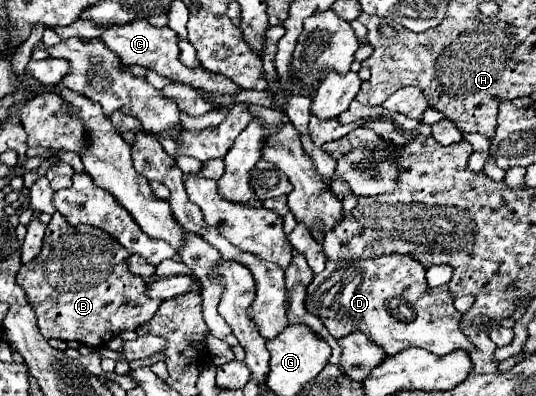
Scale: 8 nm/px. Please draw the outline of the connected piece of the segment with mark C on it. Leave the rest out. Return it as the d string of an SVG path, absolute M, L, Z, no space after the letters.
M78 19L76 23L70 23L70 25L64 25L64 27L50 27L50 29L56 31L56 35L62 37L62 39L70 39L70 37L78 37L80 41L100 39L100 41L104 41L104 45L110 51L114 51L122 59L122 63L142 65L146 69L154 69L160 75L164 75L168 79L176 79L180 83L192 83L194 87L202 87L206 91L216 91L216 93L236 93L236 91L240 91L240 87L224 75L210 73L202 67L194 67L194 69L184 67L178 61L178 53L180 53L178 35L170 27L154 27L154 25L146 23L144 19L134 19L126 25L102 25L102 23L94 23L94 21L88 21L88 19Z

